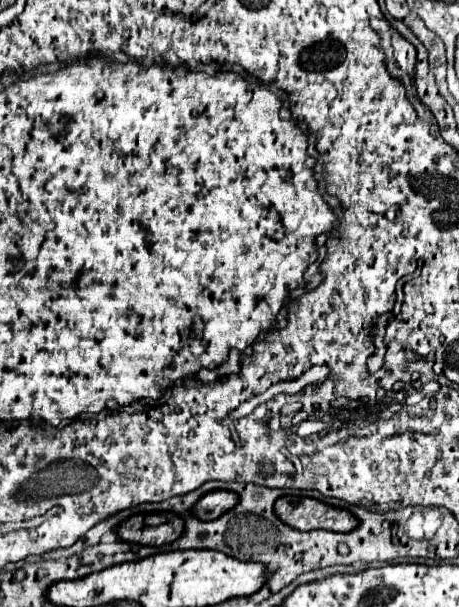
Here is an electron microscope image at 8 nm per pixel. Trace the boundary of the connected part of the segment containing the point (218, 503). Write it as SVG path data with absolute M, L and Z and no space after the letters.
M210 491L204 497L198 499L198 503L192 507L192 515L202 521L212 521L232 509L236 505L238 497L232 491Z

